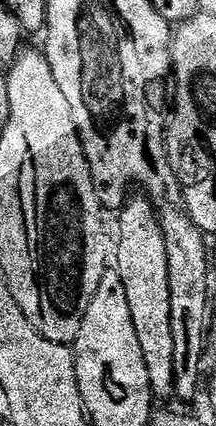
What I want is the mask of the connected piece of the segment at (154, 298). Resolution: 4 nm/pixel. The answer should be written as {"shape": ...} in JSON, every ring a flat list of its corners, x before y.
{"shape":[[148,197,140,198,144,199,129,198,118,212,118,218,120,218,120,239,118,235,114,243,114,267,115,270,120,272,122,285,126,285,126,301,130,301,130,317,134,317,134,329,138,332,138,346,142,349,142,361,146,361,146,373,150,373,150,389,157,400,168,398,171,400,175,396,176,390,174,389,174,335,173,330,170,329,170,265,166,257,166,237,160,224,157,208,152,208,153,200]]}

